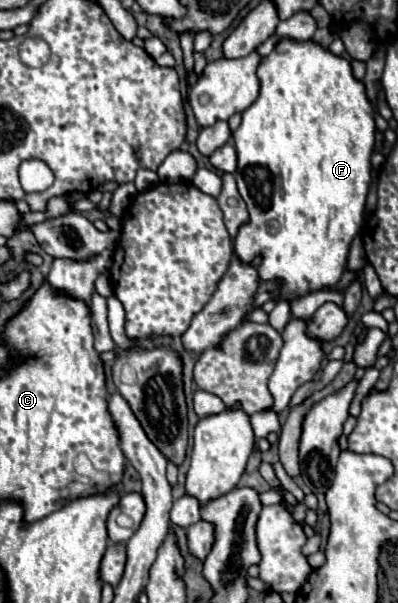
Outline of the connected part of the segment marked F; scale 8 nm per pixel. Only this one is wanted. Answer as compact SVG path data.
M284 38L274 48L274 52L270 56L262 58L262 64L258 66L258 80L260 80L260 96L248 110L242 112L242 124L234 130L234 144L236 144L236 152L238 152L238 170L236 170L234 178L238 184L238 192L240 192L242 200L246 202L246 208L248 208L248 222L244 222L240 226L232 244L234 244L234 254L242 264L250 266L256 258L260 258L260 264L258 264L260 280L262 282L270 282L270 280L278 282L280 300L286 300L288 304L292 304L294 300L304 298L310 292L318 292L322 288L336 286L342 278L342 272L346 270L350 244L362 226L366 196L368 196L368 188L372 184L370 156L374 150L374 130L376 130L374 106L366 98L364 84L352 76L350 62L340 58L340 56L330 54L328 50L322 50L318 44L314 44L310 40L308 42L296 42L296 40Z

